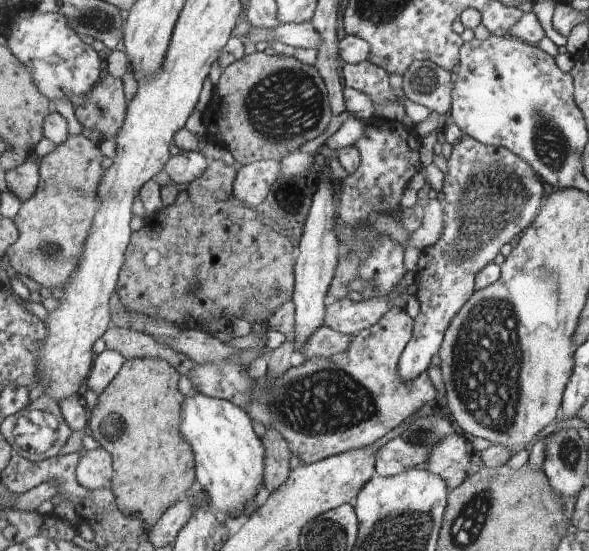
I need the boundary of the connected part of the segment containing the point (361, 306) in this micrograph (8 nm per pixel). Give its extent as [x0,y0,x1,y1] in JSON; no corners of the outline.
[324,294,390,336]

